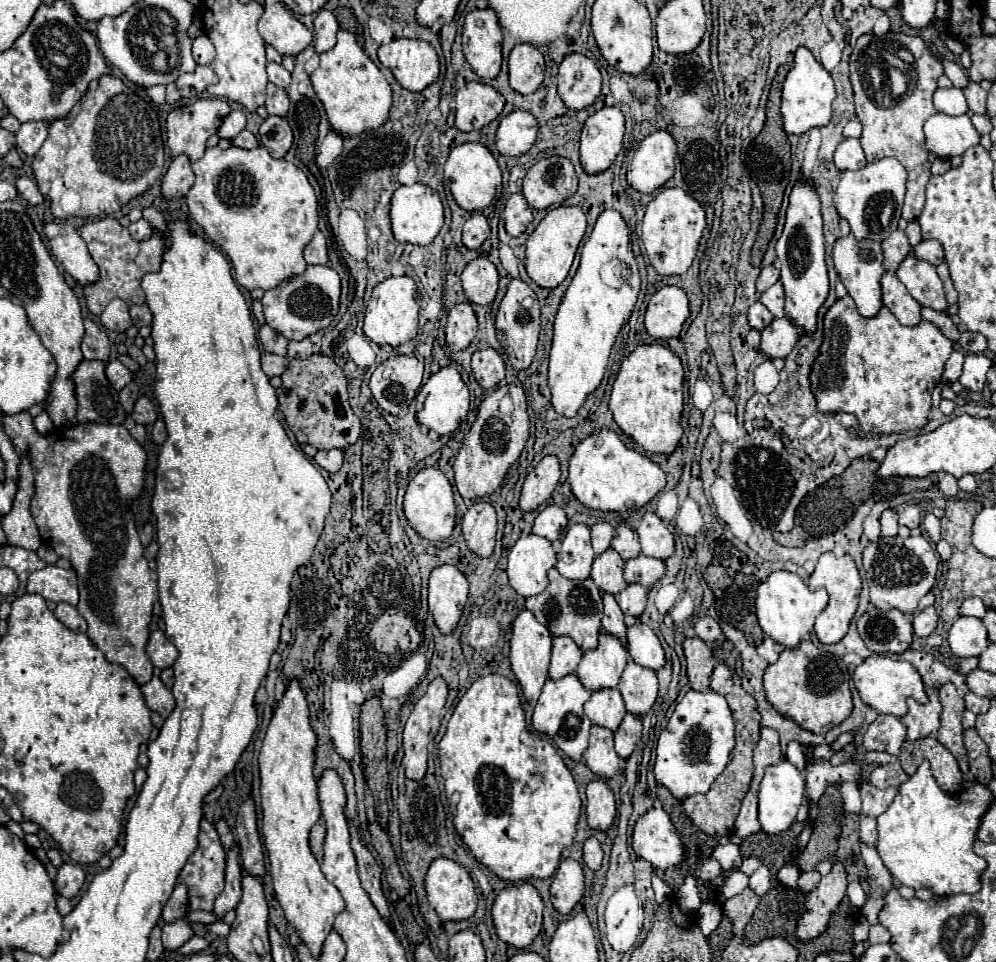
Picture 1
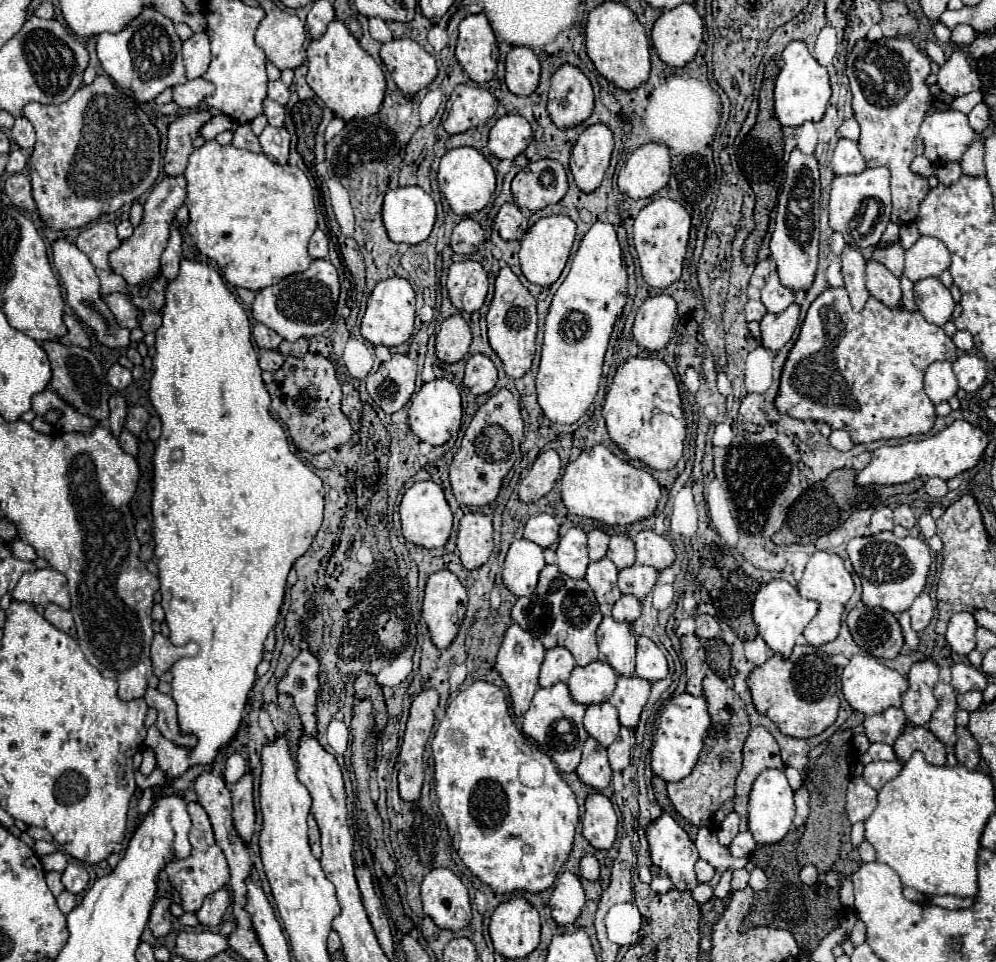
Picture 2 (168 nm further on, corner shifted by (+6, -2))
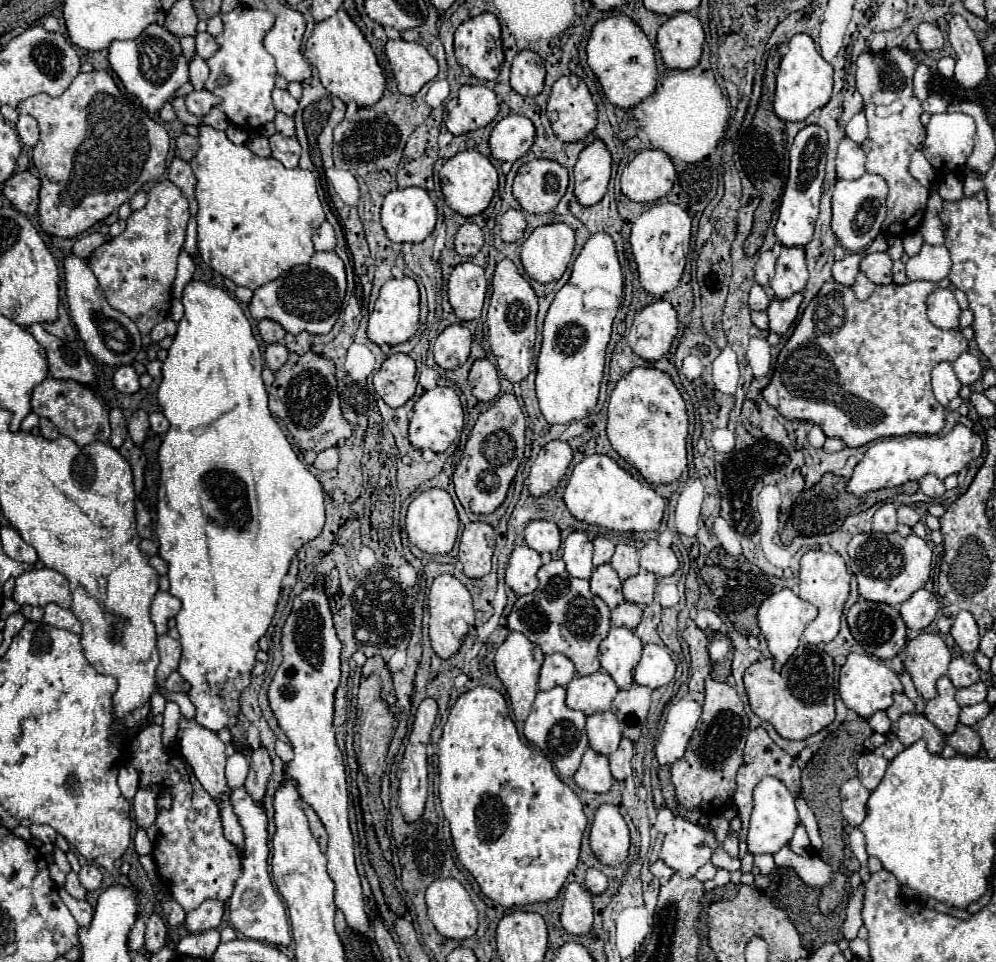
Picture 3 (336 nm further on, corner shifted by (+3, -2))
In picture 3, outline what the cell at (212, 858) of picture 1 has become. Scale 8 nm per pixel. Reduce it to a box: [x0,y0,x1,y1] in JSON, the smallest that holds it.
[130,727,242,913]

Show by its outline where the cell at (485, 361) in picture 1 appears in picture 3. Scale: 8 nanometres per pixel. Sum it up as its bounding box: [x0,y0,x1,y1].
[468,359,500,401]

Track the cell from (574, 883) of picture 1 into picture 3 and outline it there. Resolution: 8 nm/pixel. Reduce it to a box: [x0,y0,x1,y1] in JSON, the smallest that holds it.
[560,881,592,935]

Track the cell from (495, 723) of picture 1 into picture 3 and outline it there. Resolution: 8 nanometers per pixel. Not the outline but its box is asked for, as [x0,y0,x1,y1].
[438,687,588,907]

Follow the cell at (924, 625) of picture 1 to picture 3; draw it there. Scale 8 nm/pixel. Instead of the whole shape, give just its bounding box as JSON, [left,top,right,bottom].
[900,589,940,631]

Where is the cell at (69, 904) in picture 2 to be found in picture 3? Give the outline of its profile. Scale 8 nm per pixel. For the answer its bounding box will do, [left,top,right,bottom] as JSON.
[64,871,86,899]

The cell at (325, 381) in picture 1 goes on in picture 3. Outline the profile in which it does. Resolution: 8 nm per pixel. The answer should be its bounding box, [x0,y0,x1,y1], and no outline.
[268,351,352,453]

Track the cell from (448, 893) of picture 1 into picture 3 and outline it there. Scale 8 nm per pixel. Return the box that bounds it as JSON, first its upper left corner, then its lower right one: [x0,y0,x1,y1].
[426,879,478,939]

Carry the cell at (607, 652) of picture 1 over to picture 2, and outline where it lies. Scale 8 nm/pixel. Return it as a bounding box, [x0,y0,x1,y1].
[567,659,617,705]

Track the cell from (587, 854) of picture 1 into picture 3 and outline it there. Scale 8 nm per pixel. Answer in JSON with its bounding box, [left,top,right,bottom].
[586,869,606,895]

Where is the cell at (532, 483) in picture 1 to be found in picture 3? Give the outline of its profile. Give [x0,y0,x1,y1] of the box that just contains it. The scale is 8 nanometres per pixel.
[528,441,572,497]

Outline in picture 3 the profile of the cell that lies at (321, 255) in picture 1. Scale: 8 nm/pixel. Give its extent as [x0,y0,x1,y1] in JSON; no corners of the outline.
[312,221,336,251]

